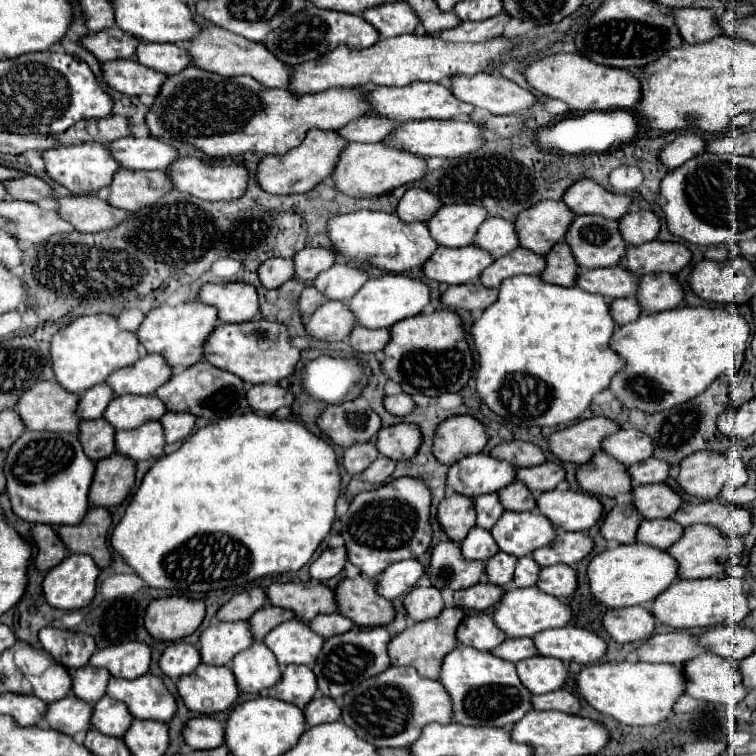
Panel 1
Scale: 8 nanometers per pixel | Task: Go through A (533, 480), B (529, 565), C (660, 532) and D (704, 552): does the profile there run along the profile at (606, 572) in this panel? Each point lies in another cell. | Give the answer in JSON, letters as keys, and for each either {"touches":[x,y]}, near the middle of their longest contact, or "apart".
{"A":"apart","B":"apart","C":{"touches":[651,545]},"D":{"touches":[676,562]}}

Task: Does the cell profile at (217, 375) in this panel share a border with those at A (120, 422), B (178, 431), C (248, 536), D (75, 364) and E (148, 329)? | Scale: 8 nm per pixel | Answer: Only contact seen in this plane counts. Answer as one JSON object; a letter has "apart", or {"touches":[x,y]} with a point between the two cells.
{"A":{"touches":[162,400]},"B":{"touches":[184,411]},"C":{"touches":[225,417]},"D":"apart","E":{"touches":[189,366]}}

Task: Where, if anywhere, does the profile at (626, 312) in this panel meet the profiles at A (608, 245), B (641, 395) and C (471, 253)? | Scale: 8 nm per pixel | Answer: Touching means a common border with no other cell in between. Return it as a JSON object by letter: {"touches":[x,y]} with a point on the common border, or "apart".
{"A":"apart","B":{"touches":[629,322]},"C":"apart"}

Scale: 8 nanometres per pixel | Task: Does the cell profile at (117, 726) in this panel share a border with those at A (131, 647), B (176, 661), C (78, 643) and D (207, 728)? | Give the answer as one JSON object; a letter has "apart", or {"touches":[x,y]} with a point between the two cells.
{"A":"apart","B":"apart","C":"apart","D":"apart"}

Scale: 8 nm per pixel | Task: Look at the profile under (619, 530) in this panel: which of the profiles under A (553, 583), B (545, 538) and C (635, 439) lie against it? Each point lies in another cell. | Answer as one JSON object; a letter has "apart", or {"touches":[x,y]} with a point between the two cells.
{"A":"apart","B":"apart","C":"apart"}

